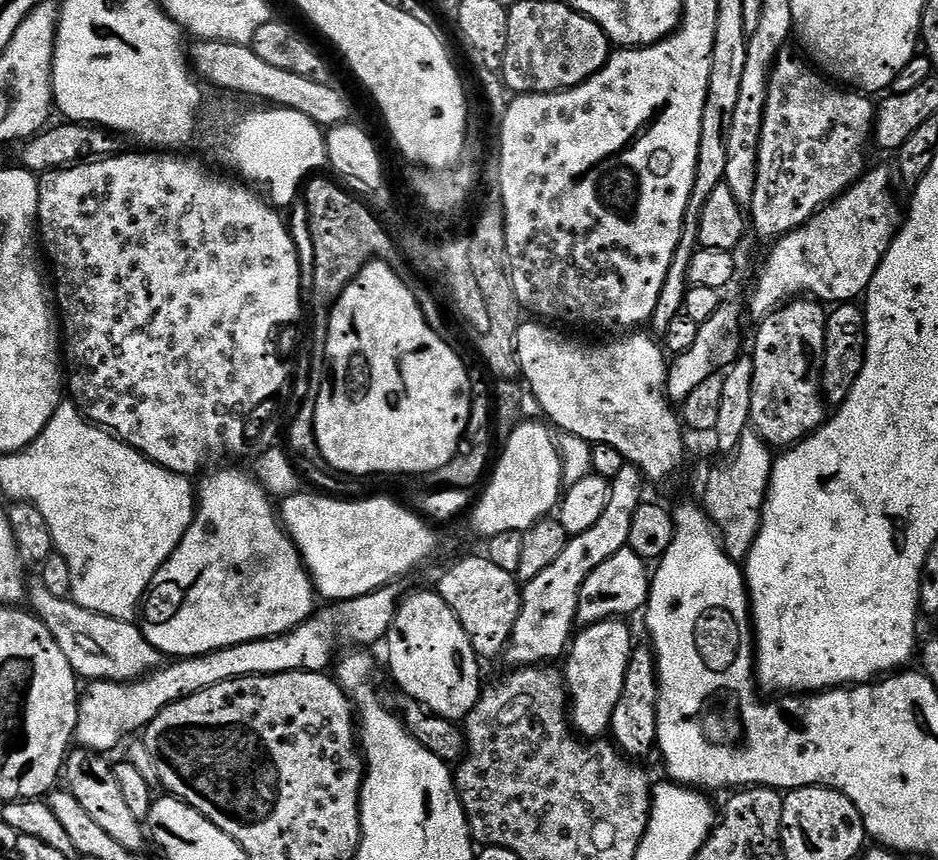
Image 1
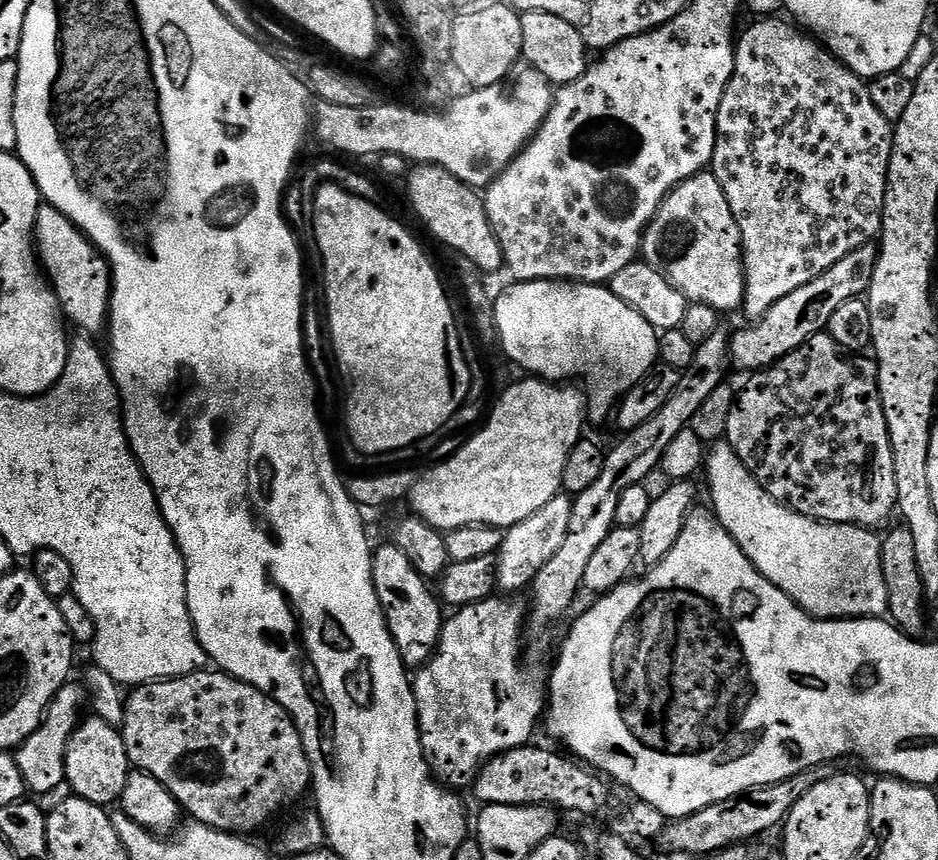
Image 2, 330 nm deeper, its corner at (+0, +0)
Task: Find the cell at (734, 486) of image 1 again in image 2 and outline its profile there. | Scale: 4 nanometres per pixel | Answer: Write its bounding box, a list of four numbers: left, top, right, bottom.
[706,442,888,620]

